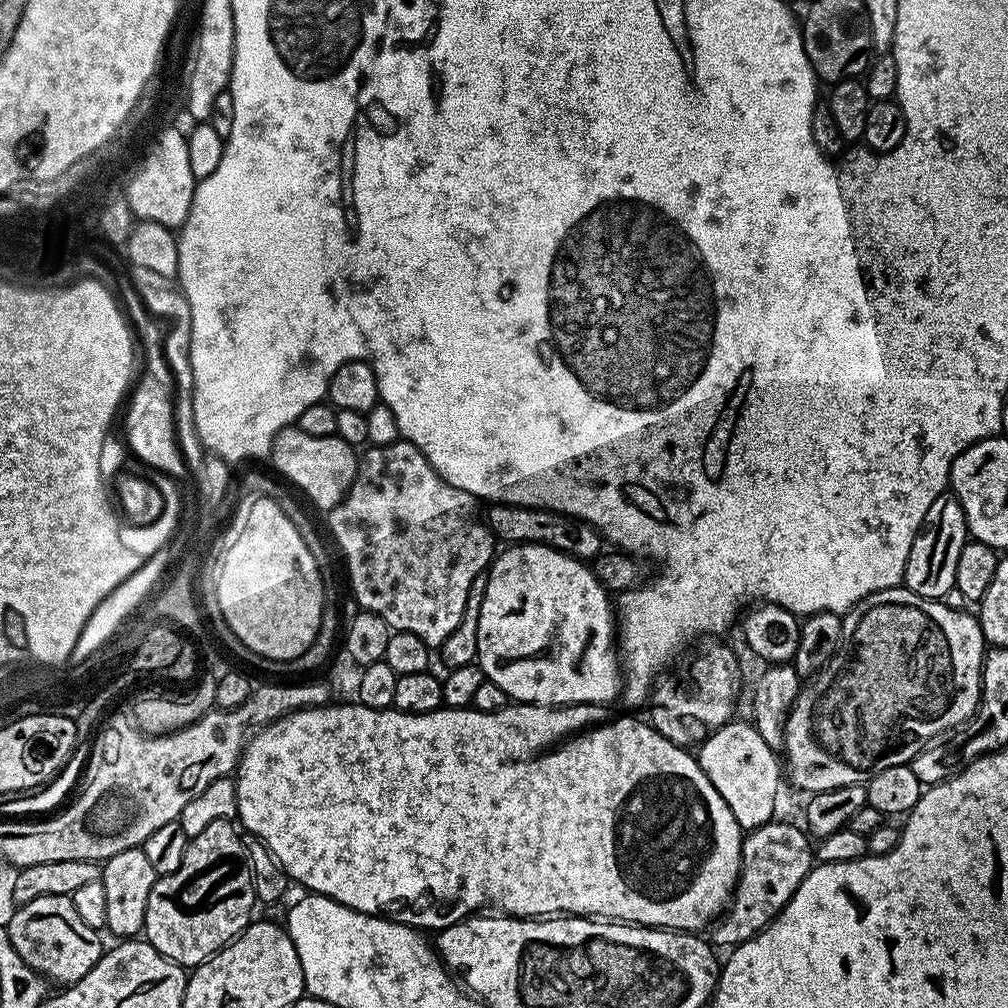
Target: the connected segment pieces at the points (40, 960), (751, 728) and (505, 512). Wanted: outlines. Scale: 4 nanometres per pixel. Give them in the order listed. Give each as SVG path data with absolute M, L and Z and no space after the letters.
M69 897L34 898L34 902L26 902L15 910L12 921L6 924L10 942L21 958L49 981L57 980L60 986L76 984L100 961L101 933L78 918L78 910L74 910Z
M739 718L728 721L708 736L696 754L700 769L730 807L741 831L749 832L769 823L776 814L780 772L782 776L782 764L775 749L762 738L751 721L742 722Z
M493 503L486 517L489 532L497 541L505 540L505 545L545 544L559 552L565 552L575 560L591 562L601 555L602 537L591 524L578 520L575 516L561 516L558 512L548 512L544 508L519 508L513 504Z

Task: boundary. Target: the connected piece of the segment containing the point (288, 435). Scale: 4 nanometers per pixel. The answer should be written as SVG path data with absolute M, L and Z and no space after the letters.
M289 426L277 432L272 439L271 460L273 466L281 472L279 475L293 489L301 488L305 498L314 507L321 508L321 513L327 514L343 502L344 495L350 490L356 477L358 452L338 435L314 438L314 434L306 434L306 430L298 426Z

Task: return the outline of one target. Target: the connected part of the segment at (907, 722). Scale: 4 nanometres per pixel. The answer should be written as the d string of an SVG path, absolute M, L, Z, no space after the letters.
M903 586L887 588L881 592L875 592L859 600L852 608L842 616L842 640L848 644L848 665L811 700L807 694L801 695L796 703L788 709L784 721L784 747L783 759L786 761L786 772L792 775L792 780L805 794L813 794L822 791L832 791L838 787L846 787L851 784L867 785L874 774L886 770L890 766L911 765L915 756L938 736L945 735L959 729L968 723L976 714L976 708L980 705L980 675L984 669L984 653L986 645L984 635L980 629L980 621L975 615L968 612L959 612L951 608L944 600L927 600L918 594L914 594Z

